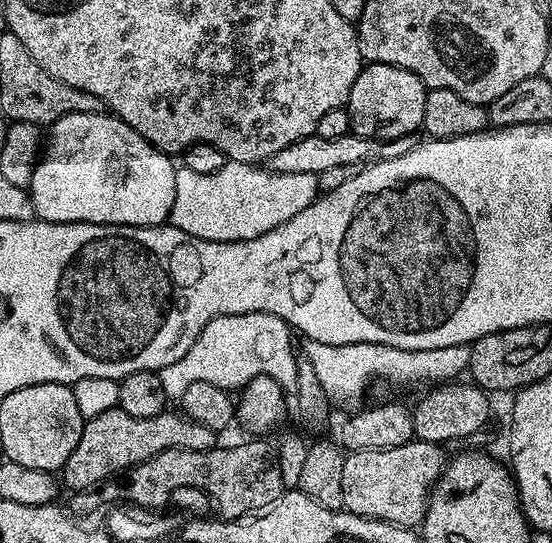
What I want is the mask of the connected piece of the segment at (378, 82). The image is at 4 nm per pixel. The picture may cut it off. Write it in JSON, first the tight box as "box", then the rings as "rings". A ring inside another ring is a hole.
{"box":[345,62,427,140],"rings":[[[380,62],[364,65],[357,80],[353,80],[353,88],[345,107],[351,121],[351,130],[362,138],[376,140],[416,133],[423,124],[427,91],[424,82],[405,68]]]}

